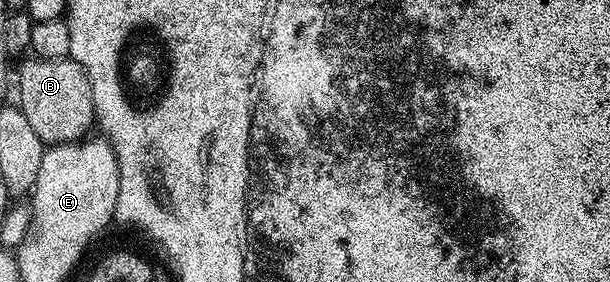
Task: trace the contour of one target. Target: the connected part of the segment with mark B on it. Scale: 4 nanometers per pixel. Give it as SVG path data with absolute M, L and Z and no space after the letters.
M33 55L27 56L22 62L23 65L16 69L16 101L24 111L28 124L34 128L36 135L40 135L43 146L83 140L95 124L92 83L84 67L73 59L53 61Z

